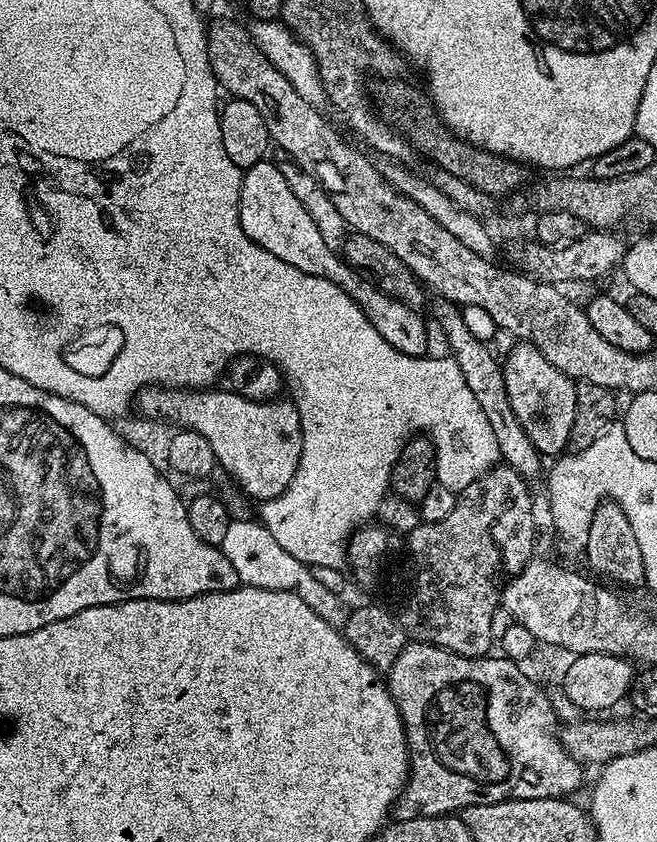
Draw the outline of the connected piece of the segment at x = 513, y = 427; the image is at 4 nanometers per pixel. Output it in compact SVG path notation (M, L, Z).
M433 299L432 316L438 327L444 331L444 340L448 343L447 351L451 359L458 362L458 370L462 370L462 378L466 378L466 386L474 394L478 406L482 406L482 414L486 414L486 422L490 422L490 430L494 430L494 439L498 441L501 461L512 468L519 476L533 478L540 470L542 455L533 442L527 437L526 430L518 422L513 407L510 406L509 394L506 392L506 381L503 378L504 365L491 352L489 345L474 338L463 322L461 305L452 304L448 300Z

